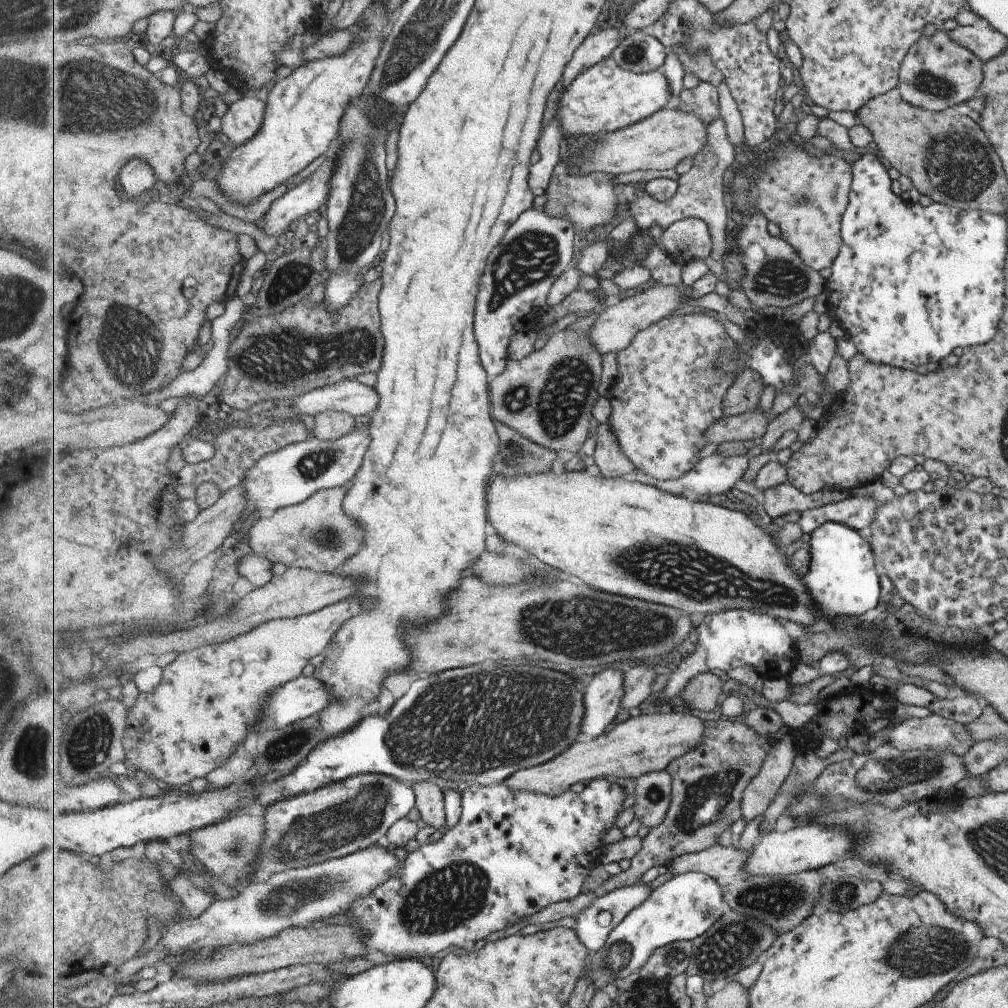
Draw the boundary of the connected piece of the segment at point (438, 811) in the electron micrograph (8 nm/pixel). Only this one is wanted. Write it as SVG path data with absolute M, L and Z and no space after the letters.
M431 781L413 783L416 795L416 808L420 811L422 820L436 829L446 826L446 804L444 792Z

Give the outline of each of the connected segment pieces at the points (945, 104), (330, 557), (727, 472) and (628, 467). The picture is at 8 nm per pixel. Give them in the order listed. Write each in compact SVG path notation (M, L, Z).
M937 28L930 37L919 37L902 58L896 89L914 107L939 112L975 96L982 79L982 61L965 47L955 44L945 30Z
M351 482L332 489L319 489L307 500L296 505L280 508L272 513L262 514L249 528L249 546L253 554L270 560L273 564L281 562L286 567L298 569L313 569L317 572L333 573L335 568L351 558L351 554L357 554L363 550L365 544L365 532L357 524L355 518L347 516L343 510L343 503L351 488Z
M713 454L705 457L693 470L678 479L660 481L657 486L668 493L678 495L693 490L701 494L723 494L745 476L749 457L745 455L723 456Z
M608 422L594 426L596 436L596 465L607 478L631 477L637 469L632 460L621 450L619 439Z

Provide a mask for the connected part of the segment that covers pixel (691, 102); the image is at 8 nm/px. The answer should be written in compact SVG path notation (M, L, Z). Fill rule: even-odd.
M701 81L694 89L684 88L675 106L697 114L711 124L721 116L720 90L717 85Z

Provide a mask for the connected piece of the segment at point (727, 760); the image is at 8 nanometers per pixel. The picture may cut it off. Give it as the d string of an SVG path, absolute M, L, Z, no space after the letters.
M720 718L718 721L706 722L706 740L697 748L689 751L686 755L675 759L670 764L668 771L672 774L672 805L667 818L658 827L652 827L641 838L643 848L630 858L630 866L627 870L621 870L619 874L611 875L595 894L605 894L611 891L628 887L638 883L645 872L649 872L653 866L668 866L674 859L687 853L699 853L717 844L719 835L727 826L731 826L741 816L741 800L745 789L751 784L762 769L766 758L769 756L771 740L765 735L760 735L743 720L731 720Z

